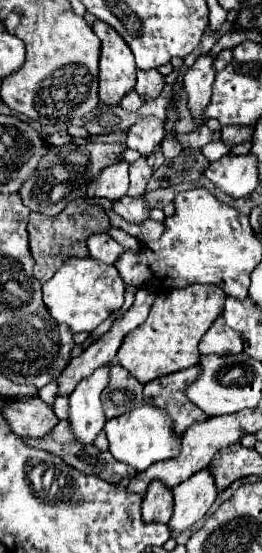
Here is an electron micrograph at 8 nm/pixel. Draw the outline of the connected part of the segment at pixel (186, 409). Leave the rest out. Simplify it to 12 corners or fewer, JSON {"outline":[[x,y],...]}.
{"outline":[[202,367],[144,385],[144,401],[166,409],[182,435],[208,415],[186,397]]}

